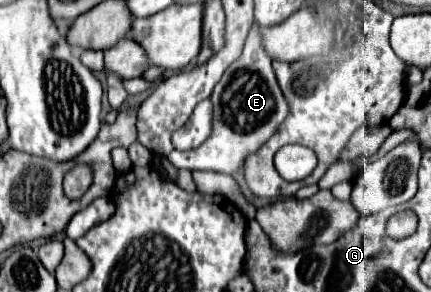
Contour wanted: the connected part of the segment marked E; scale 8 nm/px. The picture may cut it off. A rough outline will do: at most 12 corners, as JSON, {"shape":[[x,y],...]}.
{"shape":[[258,25],[210,99],[214,131],[172,165],[234,175],[290,113]]}

